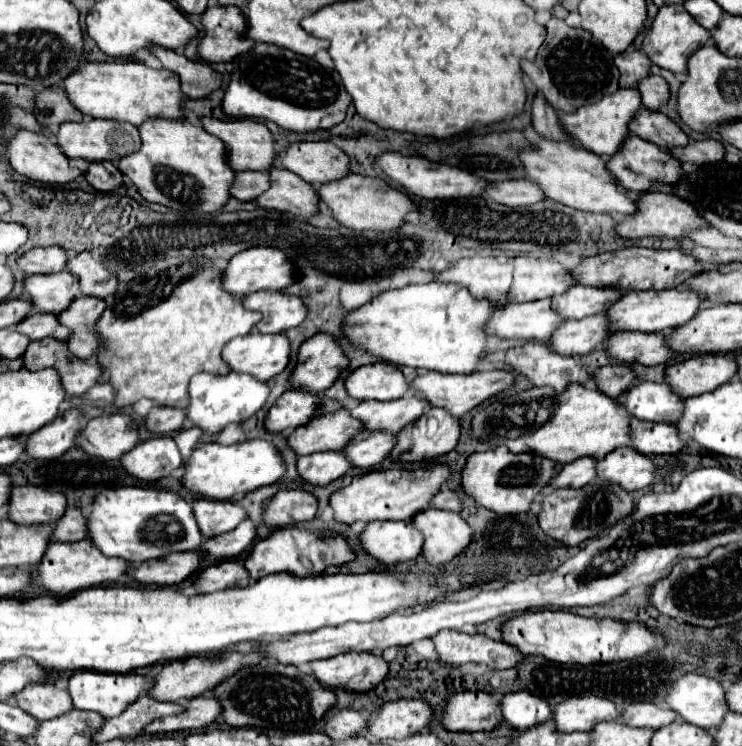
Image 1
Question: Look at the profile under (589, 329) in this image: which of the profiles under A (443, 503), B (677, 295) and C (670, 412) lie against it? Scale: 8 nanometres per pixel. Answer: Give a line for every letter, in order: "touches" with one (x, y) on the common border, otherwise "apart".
A: apart
B: touches (606, 323)
C: apart

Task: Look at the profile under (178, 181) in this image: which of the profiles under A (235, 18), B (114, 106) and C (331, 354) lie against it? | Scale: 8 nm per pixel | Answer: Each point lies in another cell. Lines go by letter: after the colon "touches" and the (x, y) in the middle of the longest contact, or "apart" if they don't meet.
A: apart
B: touches (161, 117)
C: apart

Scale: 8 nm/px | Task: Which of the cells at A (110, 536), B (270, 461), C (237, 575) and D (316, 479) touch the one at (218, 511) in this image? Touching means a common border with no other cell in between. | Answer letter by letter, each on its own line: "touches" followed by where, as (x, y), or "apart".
A: touches (196, 523)
B: touches (215, 498)
C: apart
D: apart

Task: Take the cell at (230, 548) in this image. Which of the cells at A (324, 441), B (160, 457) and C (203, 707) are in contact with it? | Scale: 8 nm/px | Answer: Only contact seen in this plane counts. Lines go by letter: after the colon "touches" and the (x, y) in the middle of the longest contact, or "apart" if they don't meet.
A: apart
B: apart
C: apart

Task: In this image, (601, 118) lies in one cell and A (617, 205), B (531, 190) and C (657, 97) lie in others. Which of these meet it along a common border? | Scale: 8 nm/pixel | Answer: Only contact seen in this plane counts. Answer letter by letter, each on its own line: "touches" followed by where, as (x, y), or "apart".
A: touches (589, 150)
B: apart
C: touches (640, 96)

